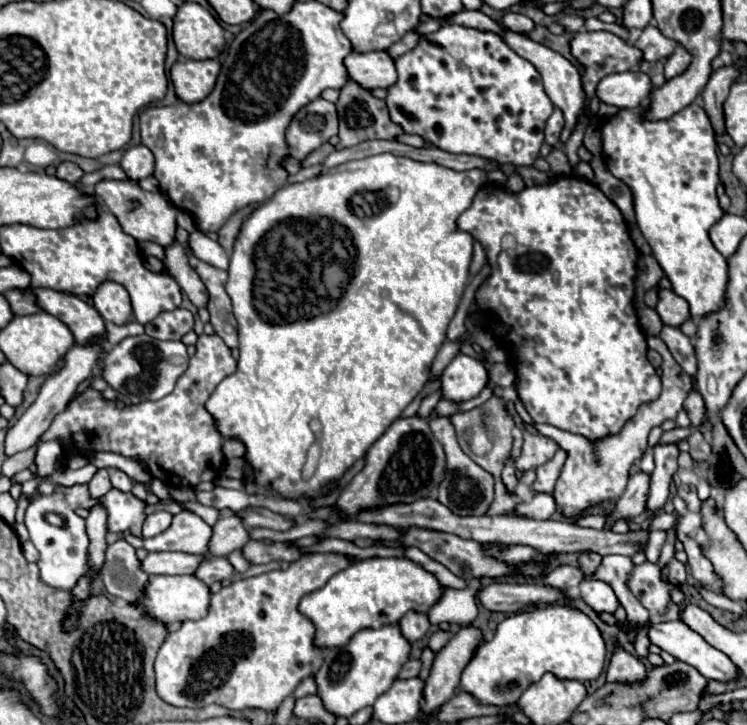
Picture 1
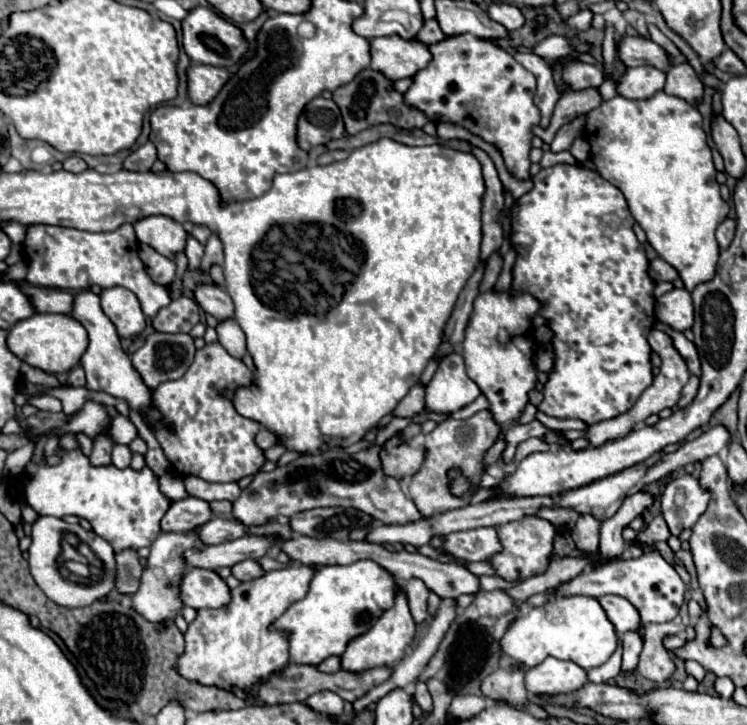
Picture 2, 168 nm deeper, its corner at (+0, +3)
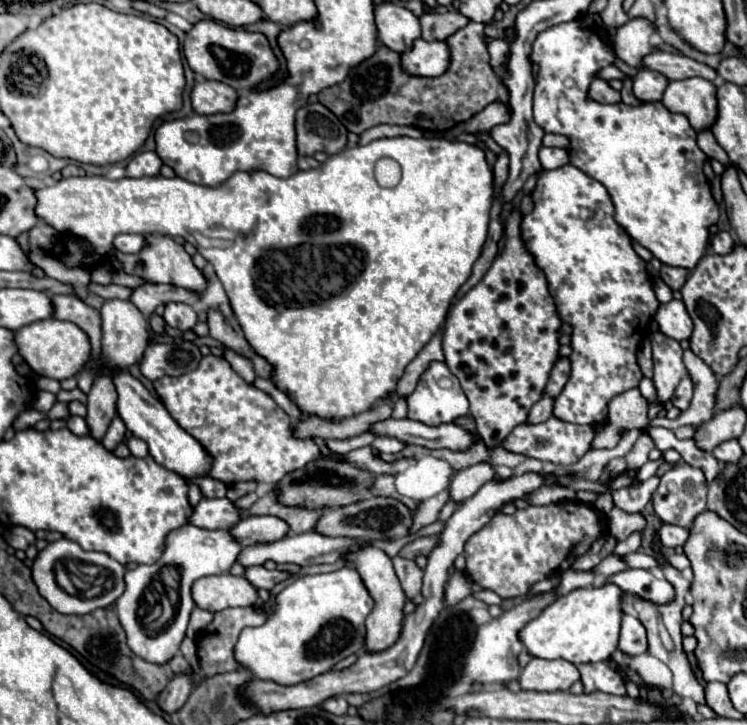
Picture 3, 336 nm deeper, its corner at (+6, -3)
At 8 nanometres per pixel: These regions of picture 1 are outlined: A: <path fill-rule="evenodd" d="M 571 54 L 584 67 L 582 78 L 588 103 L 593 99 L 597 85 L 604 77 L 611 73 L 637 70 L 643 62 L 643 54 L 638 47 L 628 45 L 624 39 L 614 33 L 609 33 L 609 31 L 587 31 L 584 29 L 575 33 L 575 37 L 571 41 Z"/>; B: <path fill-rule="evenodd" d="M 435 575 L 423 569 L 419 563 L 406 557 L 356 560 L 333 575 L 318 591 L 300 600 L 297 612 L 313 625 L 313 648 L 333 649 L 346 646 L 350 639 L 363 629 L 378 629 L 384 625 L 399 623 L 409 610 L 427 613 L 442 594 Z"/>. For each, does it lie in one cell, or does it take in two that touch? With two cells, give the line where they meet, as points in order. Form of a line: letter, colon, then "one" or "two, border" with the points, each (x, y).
A: one
B: one

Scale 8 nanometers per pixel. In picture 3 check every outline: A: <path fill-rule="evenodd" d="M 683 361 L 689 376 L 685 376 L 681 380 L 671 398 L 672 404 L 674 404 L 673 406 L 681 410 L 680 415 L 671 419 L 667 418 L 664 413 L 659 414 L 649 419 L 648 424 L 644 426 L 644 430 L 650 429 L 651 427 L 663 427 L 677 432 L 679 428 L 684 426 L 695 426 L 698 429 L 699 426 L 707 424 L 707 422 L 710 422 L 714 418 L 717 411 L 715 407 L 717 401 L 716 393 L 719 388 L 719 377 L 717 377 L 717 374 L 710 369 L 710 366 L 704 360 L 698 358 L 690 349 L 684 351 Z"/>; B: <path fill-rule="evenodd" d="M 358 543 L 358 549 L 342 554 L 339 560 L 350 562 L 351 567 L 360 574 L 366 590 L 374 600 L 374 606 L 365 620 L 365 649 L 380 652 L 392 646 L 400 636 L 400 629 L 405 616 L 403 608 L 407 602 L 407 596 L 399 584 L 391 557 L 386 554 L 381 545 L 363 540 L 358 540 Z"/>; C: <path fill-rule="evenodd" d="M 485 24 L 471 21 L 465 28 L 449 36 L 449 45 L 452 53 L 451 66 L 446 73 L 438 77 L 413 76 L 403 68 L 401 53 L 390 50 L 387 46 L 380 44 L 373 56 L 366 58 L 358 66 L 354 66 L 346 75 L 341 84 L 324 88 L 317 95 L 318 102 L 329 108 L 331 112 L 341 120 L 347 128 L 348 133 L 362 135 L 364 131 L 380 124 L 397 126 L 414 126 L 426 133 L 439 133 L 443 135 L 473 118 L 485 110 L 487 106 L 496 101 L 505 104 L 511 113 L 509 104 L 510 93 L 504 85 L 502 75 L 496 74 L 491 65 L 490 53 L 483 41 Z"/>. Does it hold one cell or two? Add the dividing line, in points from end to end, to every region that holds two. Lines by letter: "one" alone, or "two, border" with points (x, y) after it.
A: two, border (689, 376), (693, 383), (692, 397), (687, 407), (681, 411)
B: one
C: one

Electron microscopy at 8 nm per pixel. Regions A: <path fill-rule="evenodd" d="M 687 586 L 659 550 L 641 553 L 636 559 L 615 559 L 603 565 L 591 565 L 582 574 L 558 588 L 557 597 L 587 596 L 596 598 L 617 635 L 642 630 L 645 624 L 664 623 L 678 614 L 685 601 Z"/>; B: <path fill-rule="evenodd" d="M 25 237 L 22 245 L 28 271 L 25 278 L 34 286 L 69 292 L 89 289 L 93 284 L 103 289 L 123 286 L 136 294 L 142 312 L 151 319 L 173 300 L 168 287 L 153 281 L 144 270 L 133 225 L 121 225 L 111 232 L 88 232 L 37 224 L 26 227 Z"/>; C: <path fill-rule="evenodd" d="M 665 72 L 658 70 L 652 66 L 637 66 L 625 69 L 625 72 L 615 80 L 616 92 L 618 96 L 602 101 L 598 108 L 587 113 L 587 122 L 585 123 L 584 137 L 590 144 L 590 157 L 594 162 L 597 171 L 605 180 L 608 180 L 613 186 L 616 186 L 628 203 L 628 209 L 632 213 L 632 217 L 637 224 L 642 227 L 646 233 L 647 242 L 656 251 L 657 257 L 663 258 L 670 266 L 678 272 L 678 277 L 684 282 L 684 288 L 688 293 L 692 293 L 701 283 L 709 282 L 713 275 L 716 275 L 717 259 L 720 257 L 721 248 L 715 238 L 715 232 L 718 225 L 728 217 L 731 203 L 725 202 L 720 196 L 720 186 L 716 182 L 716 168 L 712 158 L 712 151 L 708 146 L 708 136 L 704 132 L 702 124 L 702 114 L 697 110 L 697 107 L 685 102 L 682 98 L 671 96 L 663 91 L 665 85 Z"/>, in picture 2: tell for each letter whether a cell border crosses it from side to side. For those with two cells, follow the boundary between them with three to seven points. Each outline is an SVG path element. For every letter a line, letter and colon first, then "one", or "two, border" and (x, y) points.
A: two, border (595, 597), (603, 593), (613, 593), (624, 597), (637, 611), (642, 627)
B: one
C: two, border (662, 90), (656, 91), (649, 97), (638, 99), (618, 96)

